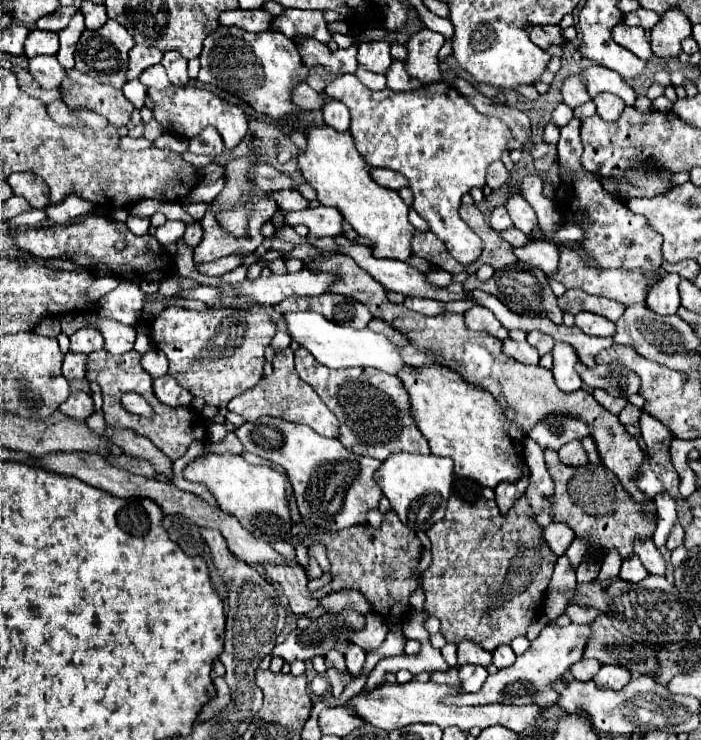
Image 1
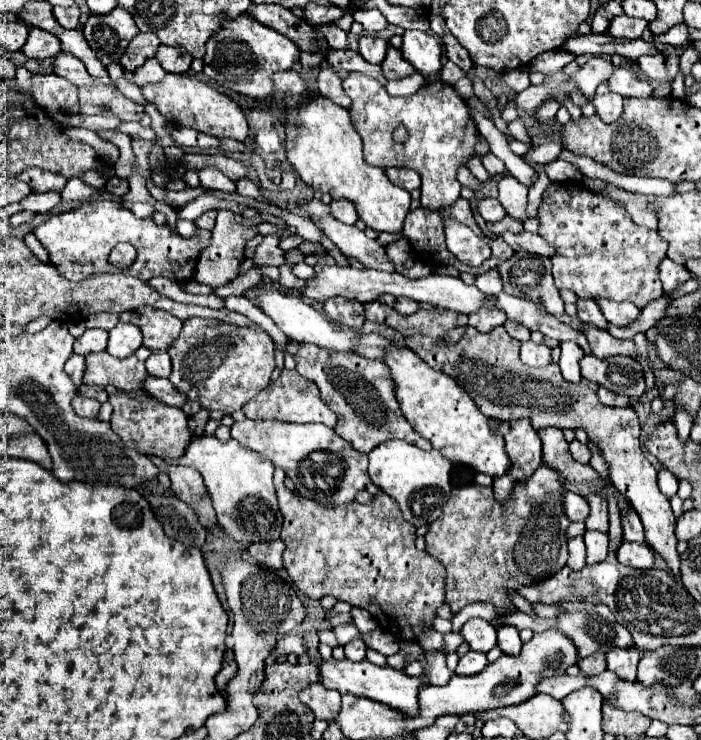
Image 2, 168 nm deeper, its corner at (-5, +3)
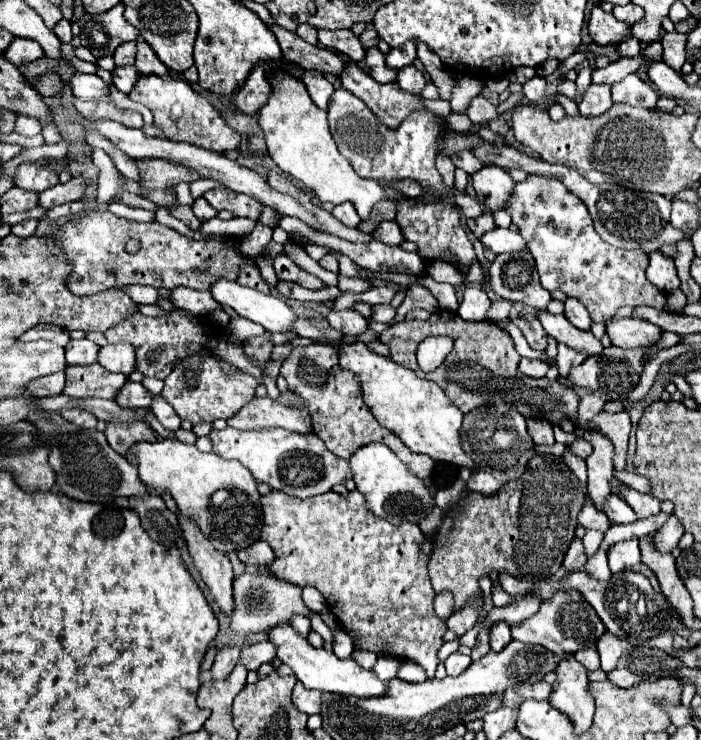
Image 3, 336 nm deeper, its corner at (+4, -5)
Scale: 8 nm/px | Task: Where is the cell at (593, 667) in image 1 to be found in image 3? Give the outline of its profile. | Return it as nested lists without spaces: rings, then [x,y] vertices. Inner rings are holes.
[[[590,648],[590,650],[580,650],[574,654],[574,658],[586,668],[586,670],[598,670],[600,668],[600,660],[598,660],[598,652],[596,648]]]

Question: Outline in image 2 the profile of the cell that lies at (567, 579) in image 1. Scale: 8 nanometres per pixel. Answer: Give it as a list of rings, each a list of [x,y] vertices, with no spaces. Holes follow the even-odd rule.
[[[577,536],[577,538],[569,540],[569,562],[567,562],[567,566],[573,568],[573,570],[581,570],[585,566],[585,542],[583,542],[583,536]]]

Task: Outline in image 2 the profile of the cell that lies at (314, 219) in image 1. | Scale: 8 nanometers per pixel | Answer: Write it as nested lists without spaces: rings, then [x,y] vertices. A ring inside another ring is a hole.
[[[333,200],[331,202],[331,214],[337,218],[337,220],[341,220],[343,224],[355,224],[357,222],[357,210],[355,210],[355,206],[353,206],[353,202],[349,202],[349,200]]]

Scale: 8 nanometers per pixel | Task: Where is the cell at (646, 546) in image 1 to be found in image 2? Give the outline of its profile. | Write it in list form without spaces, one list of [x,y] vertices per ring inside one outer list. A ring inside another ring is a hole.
[[[629,506],[629,512],[625,512],[625,516],[621,516],[621,524],[623,524],[623,538],[627,542],[643,542],[645,540],[643,524],[631,506]]]

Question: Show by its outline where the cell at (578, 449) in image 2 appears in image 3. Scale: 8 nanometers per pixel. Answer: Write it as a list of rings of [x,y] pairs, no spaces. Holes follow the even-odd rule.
[[[584,438],[576,440],[576,442],[574,442],[574,444],[570,444],[568,448],[570,448],[570,452],[572,452],[574,456],[580,456],[580,458],[584,458],[584,460],[586,460],[586,458],[590,456],[590,452],[592,452],[592,446],[590,446]]]

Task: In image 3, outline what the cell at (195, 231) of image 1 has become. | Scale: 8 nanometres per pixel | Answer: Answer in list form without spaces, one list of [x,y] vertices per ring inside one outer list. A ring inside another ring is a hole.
[[[204,198],[194,200],[194,204],[192,204],[192,212],[194,212],[194,216],[196,216],[200,222],[206,222],[206,220],[210,220],[210,218],[214,218],[214,216],[218,214],[218,210],[212,208]]]

